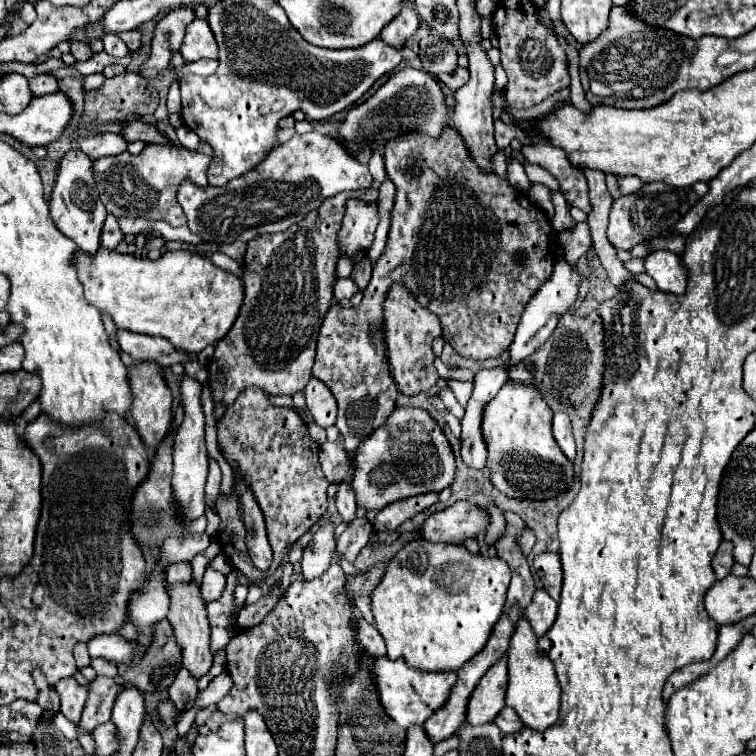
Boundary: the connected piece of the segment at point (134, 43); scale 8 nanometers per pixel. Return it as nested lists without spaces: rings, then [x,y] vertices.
[[[137,30],[123,32],[123,34],[119,34],[119,38],[129,46],[129,50],[137,50],[141,46],[141,34]]]

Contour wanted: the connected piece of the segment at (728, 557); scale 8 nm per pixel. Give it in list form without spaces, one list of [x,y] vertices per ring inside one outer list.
[[[723,540],[715,558],[713,558],[713,570],[715,570],[715,576],[721,580],[725,576],[731,574],[731,568],[733,568],[735,560],[733,560],[733,548],[731,548],[731,542],[729,540]]]

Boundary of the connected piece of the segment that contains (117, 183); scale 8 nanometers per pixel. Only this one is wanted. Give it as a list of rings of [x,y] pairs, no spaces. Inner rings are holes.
[[[149,144],[145,146],[143,154],[131,156],[129,152],[99,158],[93,162],[95,182],[99,188],[99,196],[113,216],[131,216],[131,218],[147,218],[147,220],[163,220],[171,226],[185,226],[187,218],[177,204],[175,192],[185,178],[191,178],[195,184],[207,184],[207,166],[211,156],[189,152],[185,148],[177,148],[171,144]]]

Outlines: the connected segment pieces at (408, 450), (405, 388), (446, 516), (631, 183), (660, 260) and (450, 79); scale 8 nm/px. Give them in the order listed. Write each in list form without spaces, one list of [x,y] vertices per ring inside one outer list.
[[[401,406],[395,408],[389,420],[361,444],[353,462],[351,488],[363,508],[379,512],[401,498],[441,492],[453,482],[453,474],[455,454],[439,424],[425,408]]]
[[[393,284],[389,290],[389,296],[385,300],[385,334],[387,334],[387,348],[389,348],[389,362],[393,370],[393,378],[397,382],[397,388],[403,396],[413,398],[421,392],[429,392],[437,380],[439,374],[433,364],[433,352],[431,342],[441,336],[439,320],[433,312],[419,306],[407,288],[401,284]]]
[[[461,500],[443,512],[431,514],[423,524],[423,538],[461,544],[465,538],[475,538],[481,530],[487,530],[487,512],[479,510],[473,502]]]
[[[625,176],[621,180],[617,178],[617,186],[619,186],[621,196],[629,196],[631,192],[637,192],[643,186],[643,182],[639,182],[639,178],[635,178],[635,176]]]
[[[657,250],[645,260],[645,272],[655,280],[659,290],[681,294],[687,284],[687,270],[681,258],[669,250]]]
[[[457,68],[457,70],[453,70],[451,74],[443,74],[443,76],[437,76],[439,80],[443,80],[443,84],[451,90],[451,94],[447,96],[447,104],[453,108],[453,92],[457,90],[457,88],[461,88],[463,84],[467,84],[467,80],[469,80],[469,76],[467,76],[467,68]]]

